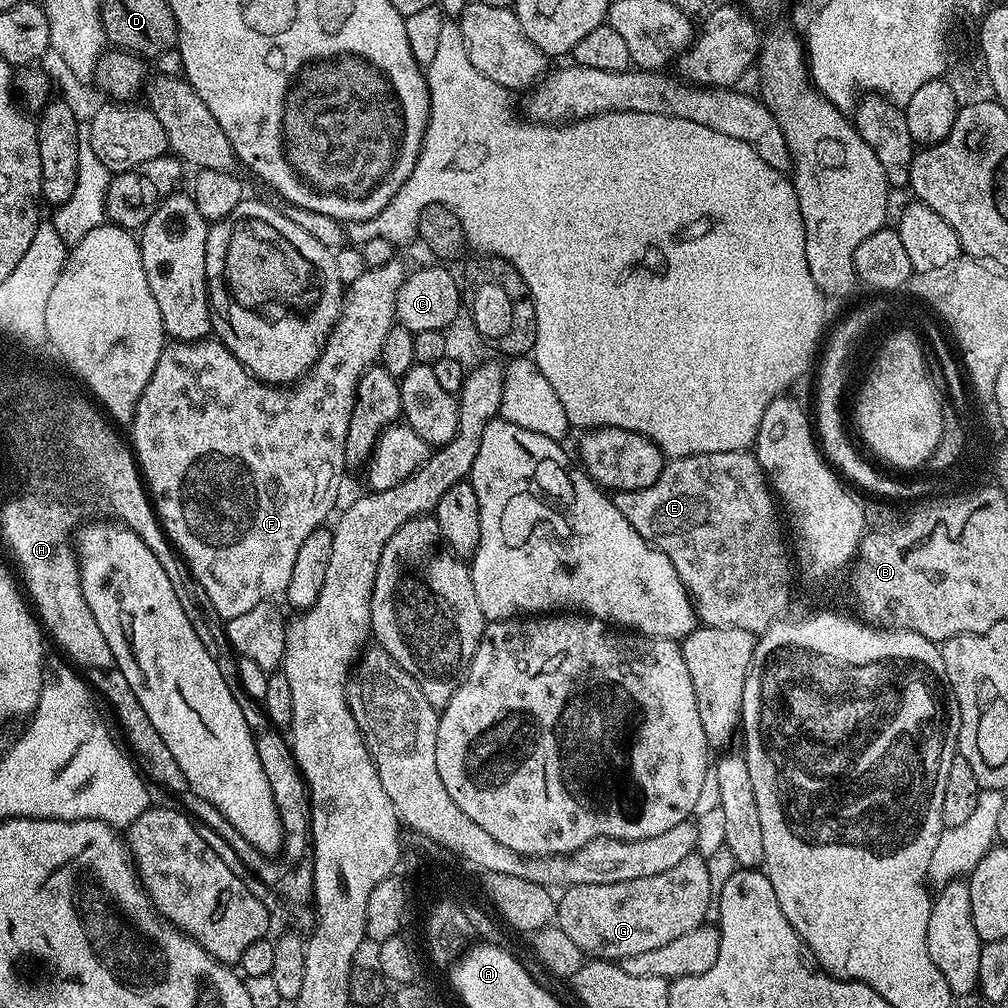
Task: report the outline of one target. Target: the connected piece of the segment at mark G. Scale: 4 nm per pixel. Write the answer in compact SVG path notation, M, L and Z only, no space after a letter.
M693 854L682 858L678 866L670 866L662 874L650 878L638 878L626 882L614 882L606 886L574 884L563 889L564 897L559 897L556 905L555 923L574 941L581 952L592 958L622 962L627 955L643 954L646 950L657 950L686 935L688 931L703 925L709 919L708 907L712 899L710 894L710 874L708 862L703 855Z

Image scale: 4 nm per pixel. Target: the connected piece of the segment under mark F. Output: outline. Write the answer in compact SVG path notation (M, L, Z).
M393 258L390 262L386 262L386 266L365 268L364 273L353 284L347 285L340 317L333 326L332 333L328 335L328 341L324 344L316 365L301 380L297 380L294 386L262 383L261 380L251 376L242 366L242 362L238 362L238 358L230 354L228 347L216 338L172 342L162 350L158 358L158 366L154 366L154 374L150 374L150 382L146 382L146 390L142 390L140 400L136 404L136 413L132 415L130 445L135 453L148 495L151 496L160 527L182 557L191 579L195 581L198 588L200 583L199 591L202 596L204 591L205 596L203 599L205 601L208 599L212 603L212 608L221 616L221 621L227 622L238 618L238 614L246 614L246 610L258 606L258 602L272 600L275 592L287 593L290 574L294 570L294 558L302 542L306 542L306 538L310 538L310 534L314 534L314 530L321 527L327 521L324 519L331 514L332 507L340 496L340 483L344 480L344 472L346 473L346 430L350 430L350 414L354 410L358 382L364 371L379 361L382 342L386 342L386 334L390 334L396 320L396 299L405 275L406 267L404 268L403 262L400 258Z

